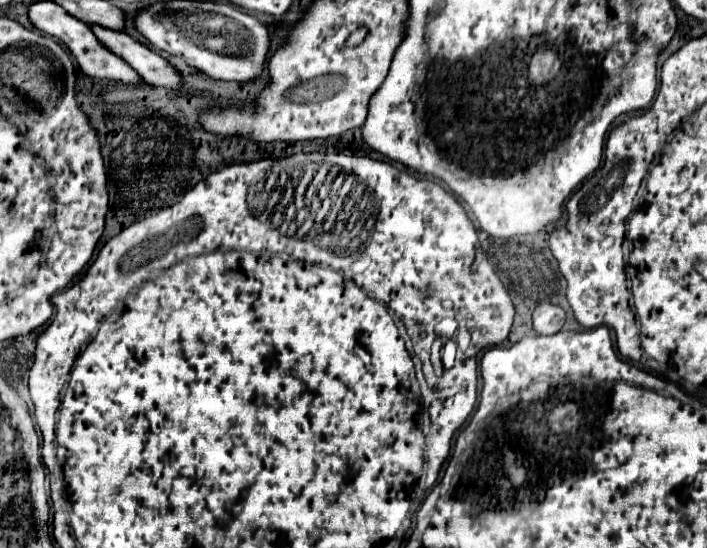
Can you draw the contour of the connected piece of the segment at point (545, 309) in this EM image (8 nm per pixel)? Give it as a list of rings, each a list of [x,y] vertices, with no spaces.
[[[538,304],[536,310],[534,310],[534,316],[532,316],[534,330],[542,336],[556,334],[556,332],[560,332],[560,328],[564,324],[564,318],[566,318],[566,312],[560,306]]]

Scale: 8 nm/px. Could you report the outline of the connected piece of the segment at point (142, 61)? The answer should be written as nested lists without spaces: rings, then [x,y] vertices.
[[[98,24],[90,26],[94,36],[98,38],[98,42],[104,44],[106,50],[110,50],[112,54],[120,56],[130,68],[134,68],[138,72],[140,78],[144,78],[144,82],[148,84],[162,84],[168,86],[170,90],[180,90],[180,76],[178,72],[156,52],[148,50],[146,46],[142,46],[138,40],[134,40],[132,36],[118,32],[118,30],[110,30]]]

